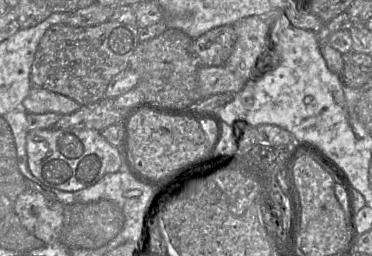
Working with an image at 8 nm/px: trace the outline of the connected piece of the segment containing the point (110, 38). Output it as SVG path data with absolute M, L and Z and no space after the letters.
M110 20L90 27L52 25L41 38L34 56L32 86L62 94L80 105L95 103L105 97L112 78L128 68L138 43L138 27L118 21Z

